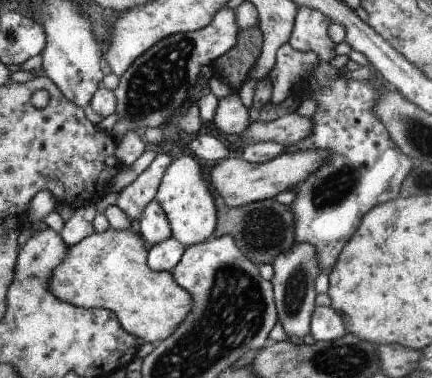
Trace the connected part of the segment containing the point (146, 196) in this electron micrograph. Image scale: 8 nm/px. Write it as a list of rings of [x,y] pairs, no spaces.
[[[169,152],[159,153],[151,165],[135,181],[119,192],[116,205],[131,220],[139,219],[145,206],[155,200],[161,180],[173,160]]]

